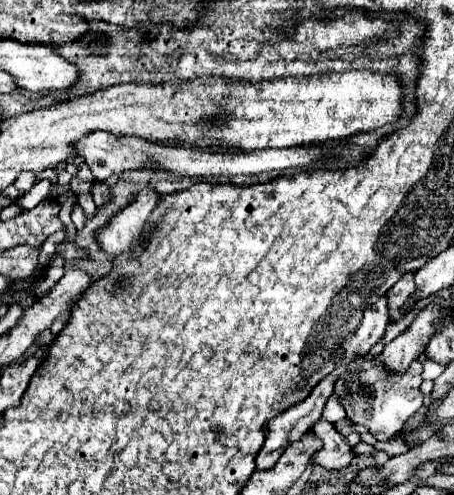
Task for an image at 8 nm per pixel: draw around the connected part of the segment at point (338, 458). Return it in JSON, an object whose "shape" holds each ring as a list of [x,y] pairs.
{"shape":[[[318,419],[312,431],[324,441],[324,449],[314,455],[314,465],[322,469],[344,469],[350,465],[350,445],[346,439],[334,429],[334,425],[326,419]]]}

